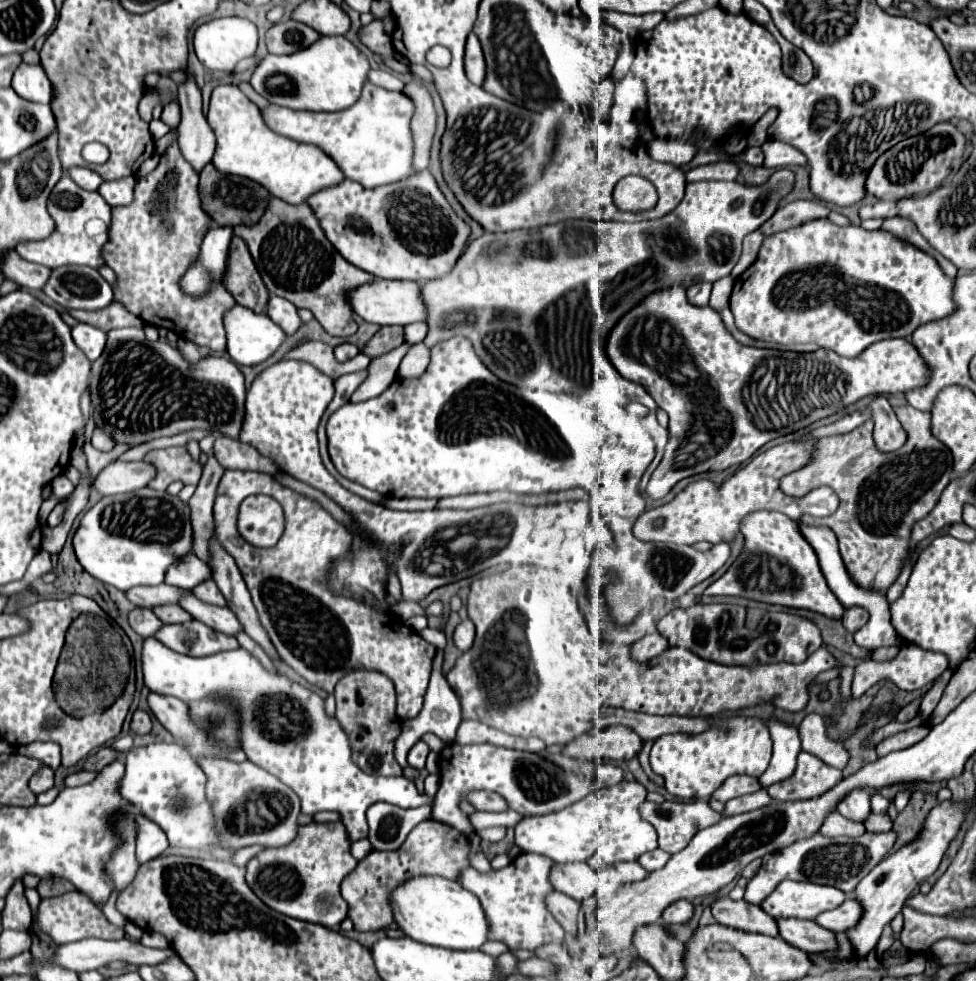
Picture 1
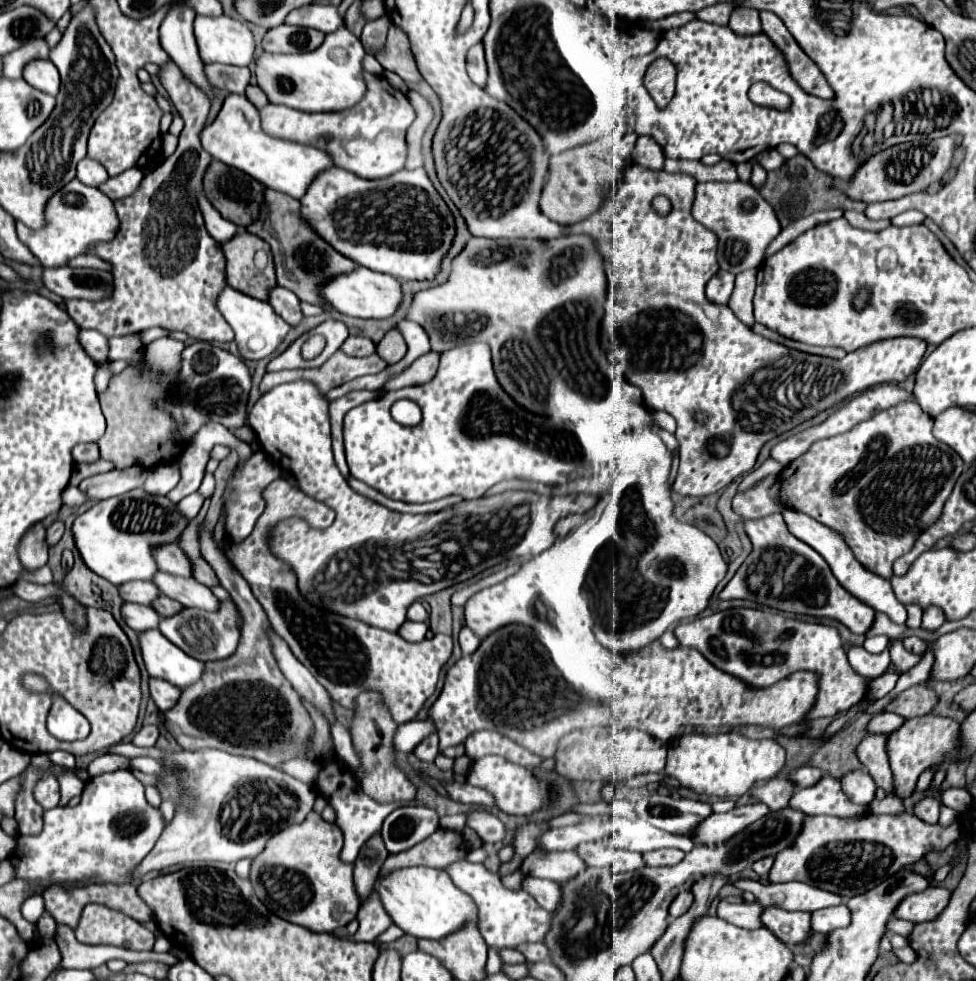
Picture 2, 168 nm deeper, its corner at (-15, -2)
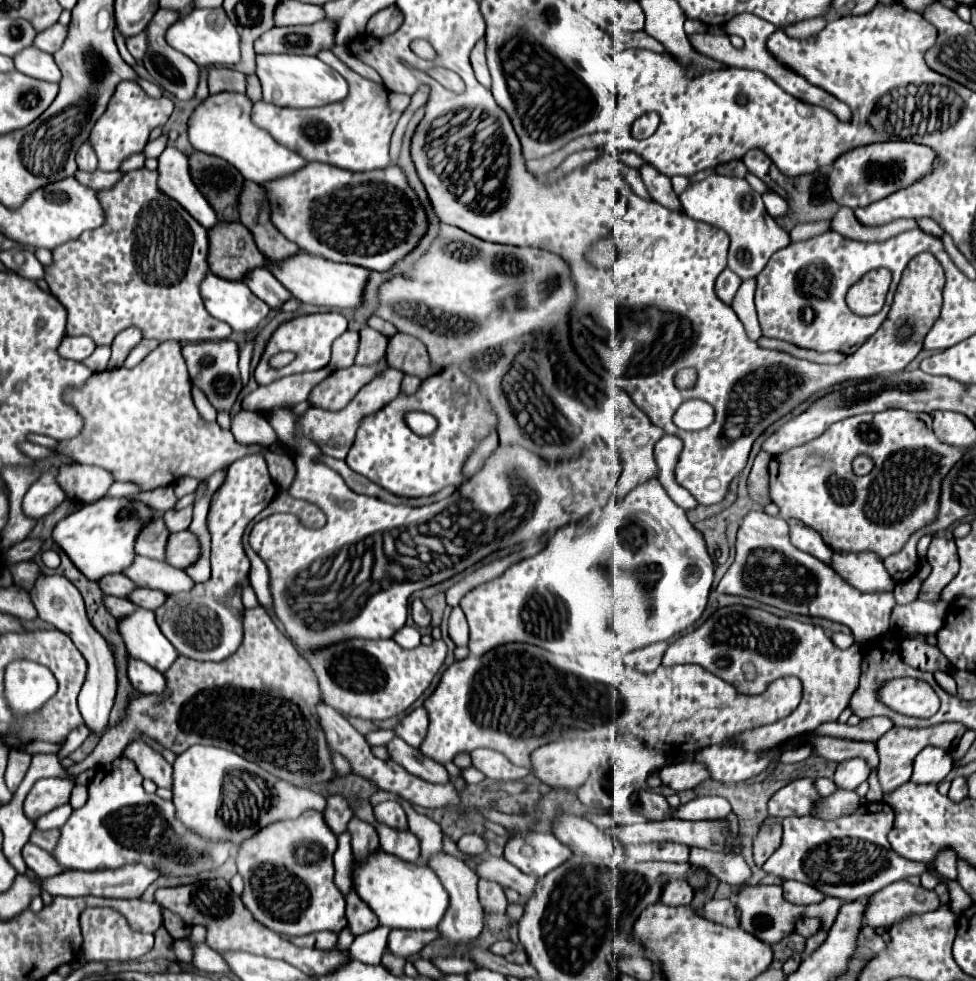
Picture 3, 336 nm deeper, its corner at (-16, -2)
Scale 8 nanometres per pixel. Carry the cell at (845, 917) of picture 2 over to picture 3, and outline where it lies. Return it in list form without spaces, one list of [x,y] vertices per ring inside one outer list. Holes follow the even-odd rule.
[[[810,917],[798,919],[798,921],[796,921],[796,925],[794,925],[794,931],[796,931],[796,933],[800,933],[802,937],[810,937],[810,935],[814,935],[818,929],[820,929],[820,921],[810,919]]]

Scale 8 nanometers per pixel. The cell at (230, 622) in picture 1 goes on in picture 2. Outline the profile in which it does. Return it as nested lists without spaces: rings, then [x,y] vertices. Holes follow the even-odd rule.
[[[159,571],[159,577],[155,577],[153,583],[159,585],[163,595],[179,601],[183,607],[197,607],[211,613],[219,611],[219,599],[211,593],[211,589],[207,589],[195,579],[171,577],[169,573]]]

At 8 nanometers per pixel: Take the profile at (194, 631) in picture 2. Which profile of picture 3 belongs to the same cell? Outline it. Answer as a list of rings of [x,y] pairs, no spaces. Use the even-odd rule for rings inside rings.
[[[248,455],[248,457],[244,457],[244,459],[238,459],[238,461],[234,461],[234,465],[228,469],[228,475],[226,475],[226,481],[212,493],[212,497],[210,497],[210,511],[208,511],[208,531],[212,531],[210,535],[212,535],[212,577],[208,579],[208,581],[204,581],[204,583],[196,583],[190,591],[184,591],[184,593],[176,593],[176,595],[168,595],[166,597],[166,601],[164,601],[164,605],[160,607],[160,609],[156,609],[156,621],[158,621],[158,625],[160,625],[160,629],[162,629],[162,633],[166,635],[166,639],[176,647],[176,651],[178,651],[178,655],[180,657],[188,657],[188,659],[194,659],[194,661],[222,661],[222,659],[226,659],[226,657],[230,657],[238,647],[240,647],[240,643],[242,643],[242,619],[244,619],[244,605],[242,605],[242,589],[246,587],[246,585],[250,585],[250,581],[248,581],[248,571],[250,571],[250,561],[244,551],[242,544],[242,535],[244,535],[244,529],[246,529],[246,525],[274,499],[274,495],[278,493],[278,485],[276,485],[276,489],[272,487],[272,477],[270,477],[270,473],[268,473],[268,467],[266,467],[266,461],[264,461],[264,457],[260,457],[260,455]]]

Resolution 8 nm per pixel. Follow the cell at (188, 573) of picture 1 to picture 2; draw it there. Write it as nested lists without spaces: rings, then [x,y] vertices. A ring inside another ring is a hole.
[[[165,545],[155,553],[155,559],[159,561],[159,569],[177,577],[193,577],[193,561],[187,557],[187,553],[177,545]]]

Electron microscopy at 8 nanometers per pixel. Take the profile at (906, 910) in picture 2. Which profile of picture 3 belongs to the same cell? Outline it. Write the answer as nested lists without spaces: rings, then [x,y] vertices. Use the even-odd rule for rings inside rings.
[[[896,881],[886,885],[868,897],[864,909],[864,923],[870,927],[890,927],[900,917],[910,913],[928,913],[940,907],[940,899],[934,891],[914,887],[908,881]]]

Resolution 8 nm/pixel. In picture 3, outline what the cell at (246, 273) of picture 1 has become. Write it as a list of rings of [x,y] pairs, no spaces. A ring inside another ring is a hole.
[[[220,221],[208,231],[208,269],[214,275],[236,281],[244,279],[250,269],[264,265],[264,255],[242,223]]]

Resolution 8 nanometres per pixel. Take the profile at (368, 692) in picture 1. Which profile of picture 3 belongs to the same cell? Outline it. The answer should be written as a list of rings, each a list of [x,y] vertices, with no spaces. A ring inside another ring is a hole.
[[[384,801],[384,803],[378,803],[374,807],[374,817],[378,823],[382,825],[388,825],[392,829],[398,829],[398,831],[404,831],[408,829],[408,823],[406,823],[406,813],[402,809],[402,805],[398,801]]]

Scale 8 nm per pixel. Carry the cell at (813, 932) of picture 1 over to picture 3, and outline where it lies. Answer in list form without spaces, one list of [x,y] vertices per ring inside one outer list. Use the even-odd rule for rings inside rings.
[[[746,883],[746,885],[738,887],[738,891],[734,895],[736,895],[736,909],[738,909],[740,927],[746,933],[752,933],[754,937],[758,937],[764,943],[778,943],[782,937],[790,935],[792,925],[794,925],[796,919],[800,919],[800,917],[816,917],[822,923],[822,929],[806,941],[804,957],[812,955],[826,941],[828,931],[830,931],[830,927],[832,927],[832,923],[834,923],[834,919],[838,915],[838,909],[842,905],[842,901],[836,899],[836,897],[824,897],[816,905],[792,905],[782,897],[782,887],[780,885],[762,885],[762,883],[758,883],[758,885],[748,885]]]

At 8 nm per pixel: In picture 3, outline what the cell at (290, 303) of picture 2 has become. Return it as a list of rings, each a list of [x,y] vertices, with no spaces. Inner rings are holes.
[[[266,267],[252,269],[248,275],[244,275],[244,283],[250,287],[250,291],[256,297],[264,299],[264,303],[268,303],[270,307],[278,311],[282,303],[290,299],[290,291]]]

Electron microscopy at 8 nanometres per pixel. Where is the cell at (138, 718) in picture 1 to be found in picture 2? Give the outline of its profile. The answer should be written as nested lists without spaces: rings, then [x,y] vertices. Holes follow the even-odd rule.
[[[145,725],[135,737],[133,737],[133,743],[139,745],[139,747],[153,747],[155,741],[159,737],[159,727],[157,725]]]

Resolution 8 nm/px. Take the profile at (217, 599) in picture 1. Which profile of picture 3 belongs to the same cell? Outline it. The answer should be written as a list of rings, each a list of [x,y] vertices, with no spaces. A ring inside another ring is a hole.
[[[190,531],[172,533],[166,543],[166,563],[184,569],[186,565],[194,563],[198,559],[200,545],[198,539]]]

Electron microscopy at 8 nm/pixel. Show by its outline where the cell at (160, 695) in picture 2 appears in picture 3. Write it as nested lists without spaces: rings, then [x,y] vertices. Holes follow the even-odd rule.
[[[128,657],[128,679],[134,689],[142,693],[162,693],[164,691],[164,675],[140,659]]]

